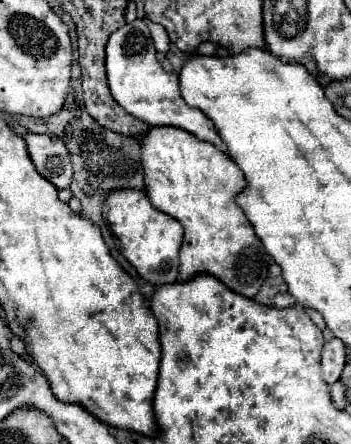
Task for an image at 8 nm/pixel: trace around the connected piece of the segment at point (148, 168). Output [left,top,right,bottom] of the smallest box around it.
[140,126,270,298]

